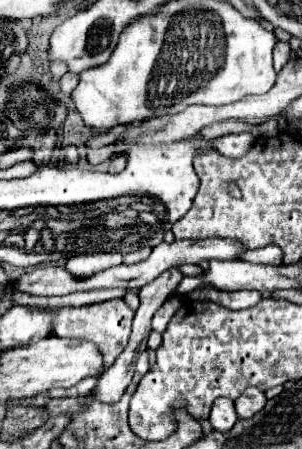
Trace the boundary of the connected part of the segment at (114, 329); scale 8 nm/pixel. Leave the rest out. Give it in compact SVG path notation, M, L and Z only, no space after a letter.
M109 300L93 306L81 306L81 308L59 308L57 316L53 320L51 334L61 338L83 338L91 340L101 348L101 354L105 356L105 370L113 366L113 360L123 352L125 344L131 336L131 324L133 324L133 310L121 300Z

